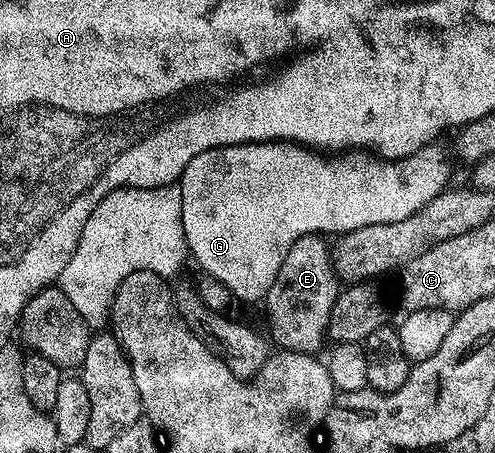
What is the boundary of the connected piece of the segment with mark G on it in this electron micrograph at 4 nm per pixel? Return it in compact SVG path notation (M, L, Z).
M262 140L256 144L231 144L227 148L205 150L205 154L197 154L197 158L193 158L193 162L189 162L189 166L185 166L183 177L177 181L177 187L181 194L181 226L185 230L187 251L193 260L195 256L196 262L203 267L202 271L206 275L220 279L232 291L236 301L262 301L266 297L267 286L273 282L273 278L277 278L277 270L281 270L281 262L285 262L285 254L289 254L289 246L293 246L293 242L297 242L297 238L328 234L327 232L342 234L361 230L361 226L377 226L381 222L401 222L401 218L409 218L409 214L417 214L421 210L421 206L433 202L433 198L440 196L452 183L452 180L451 164L447 161L447 152L437 143L427 143L423 148L398 158L384 158L382 155L372 154L367 150L347 150L342 153L344 156L327 157L322 156L324 153L314 147L304 146L302 143L289 140Z

